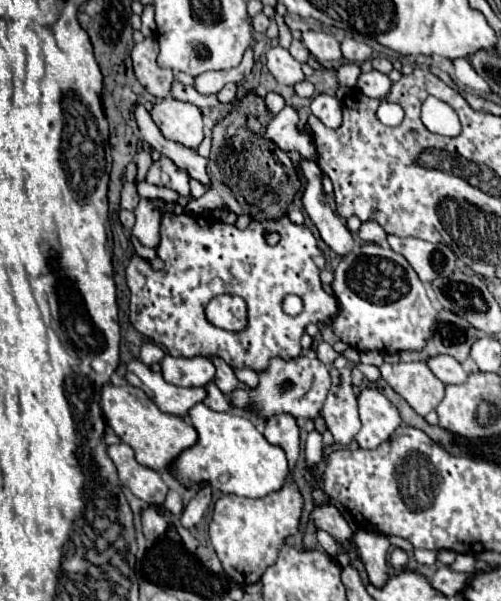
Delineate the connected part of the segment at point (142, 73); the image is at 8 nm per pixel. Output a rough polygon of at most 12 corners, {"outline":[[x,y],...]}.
{"outline":[[153,37],[133,47],[133,69],[139,83],[159,101],[171,95],[173,71],[155,59]]}

